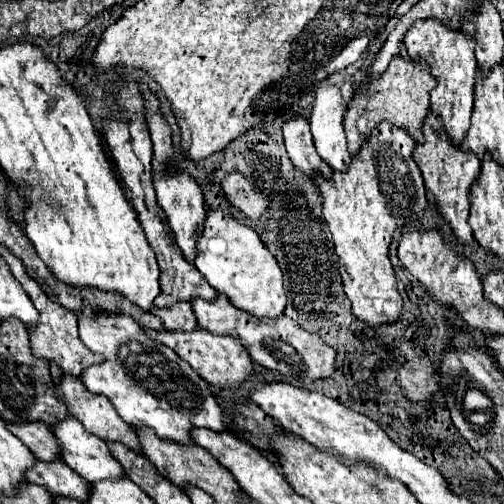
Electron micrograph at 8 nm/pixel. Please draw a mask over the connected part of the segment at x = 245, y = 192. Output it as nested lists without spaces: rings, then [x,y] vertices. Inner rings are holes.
[[[232,173],[224,179],[222,189],[228,197],[228,201],[246,213],[248,219],[262,221],[266,217],[266,195],[262,195],[258,189],[252,187],[252,183],[242,177],[240,173]]]

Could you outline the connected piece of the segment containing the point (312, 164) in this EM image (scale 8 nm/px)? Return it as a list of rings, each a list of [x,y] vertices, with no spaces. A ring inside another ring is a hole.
[[[296,115],[284,123],[284,141],[292,163],[310,179],[316,179],[316,175],[332,177],[332,169],[322,161],[322,157],[318,157],[314,149],[310,125],[304,115]]]

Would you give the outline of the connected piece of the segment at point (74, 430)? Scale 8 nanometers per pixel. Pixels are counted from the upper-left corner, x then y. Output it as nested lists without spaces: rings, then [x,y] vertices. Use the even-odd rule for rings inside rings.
[[[66,415],[62,421],[54,423],[50,429],[54,429],[54,437],[58,439],[58,445],[62,449],[62,461],[74,469],[82,479],[86,479],[88,483],[100,481],[100,479],[118,479],[124,477],[124,469],[118,467],[118,461],[110,455],[106,441],[94,437],[92,433],[88,433],[78,419],[74,419],[72,415]]]

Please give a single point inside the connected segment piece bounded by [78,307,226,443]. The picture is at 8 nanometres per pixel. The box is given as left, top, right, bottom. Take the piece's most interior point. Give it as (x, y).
(149, 385)

